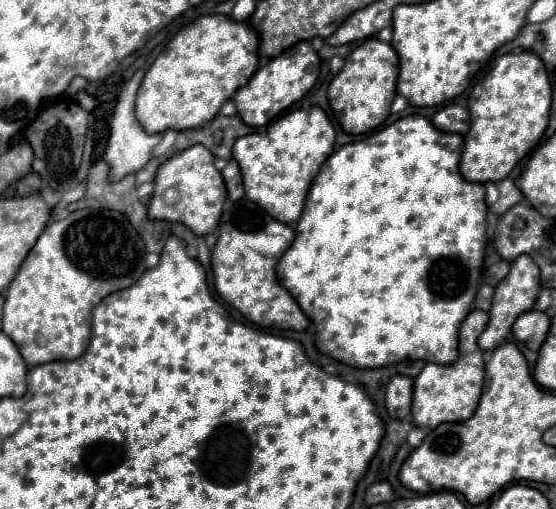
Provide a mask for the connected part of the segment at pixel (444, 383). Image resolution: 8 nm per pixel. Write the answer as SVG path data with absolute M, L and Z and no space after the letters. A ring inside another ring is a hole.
M470 311L460 327L460 357L452 365L426 363L420 375L414 379L414 401L412 401L412 417L414 425L422 431L430 433L440 423L456 423L466 421L478 407L482 385L484 385L484 359L482 349L478 347L478 337L486 329L488 313L486 311Z

